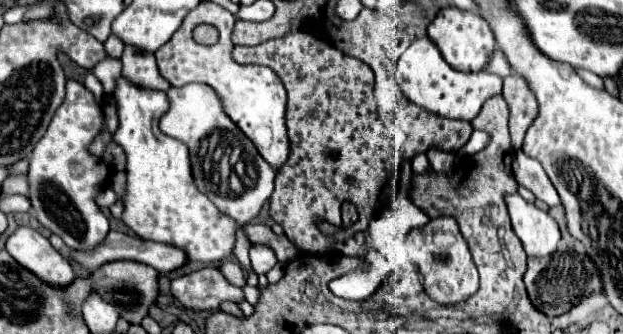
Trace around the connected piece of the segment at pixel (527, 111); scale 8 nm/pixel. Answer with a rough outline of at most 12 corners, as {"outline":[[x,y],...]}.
{"outline":[[519,75],[503,79],[513,147],[521,149],[537,101]]}

